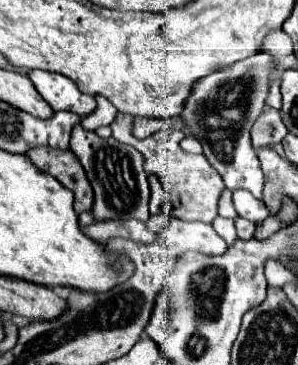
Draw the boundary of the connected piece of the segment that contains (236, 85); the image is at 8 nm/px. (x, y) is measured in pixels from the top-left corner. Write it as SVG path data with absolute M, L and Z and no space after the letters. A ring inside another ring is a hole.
M262 51L248 59L242 59L240 63L234 63L224 71L218 71L216 75L208 75L200 79L200 83L196 83L192 95L188 97L186 109L180 115L190 127L190 135L196 135L200 139L204 155L222 175L226 187L230 191L248 189L258 199L262 199L264 177L260 161L250 143L250 127L256 121L256 117L262 113L262 107L266 103L268 75L272 71L274 71L272 57L266 51ZM208 117L220 117L226 123L226 127L212 127L212 125L208 127L206 125Z

